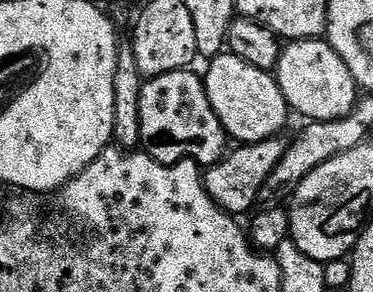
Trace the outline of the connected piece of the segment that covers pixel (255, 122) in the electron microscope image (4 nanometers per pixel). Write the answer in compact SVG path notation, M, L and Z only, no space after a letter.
M230 54L214 57L208 64L205 83L209 102L228 137L240 145L278 137L287 124L289 109L274 75Z

